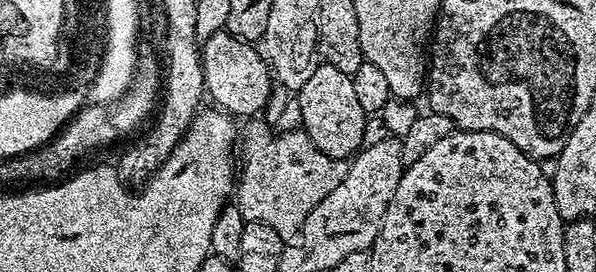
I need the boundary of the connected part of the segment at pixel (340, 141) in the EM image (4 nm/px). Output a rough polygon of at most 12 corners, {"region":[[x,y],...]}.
{"region":[[320,63],[297,93],[301,128],[329,158],[364,147],[349,76]]}

